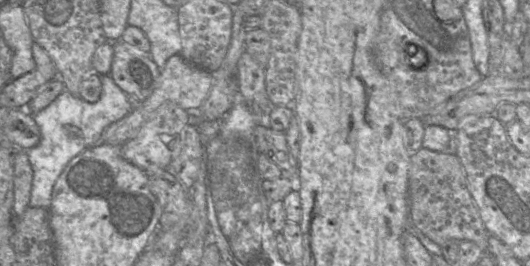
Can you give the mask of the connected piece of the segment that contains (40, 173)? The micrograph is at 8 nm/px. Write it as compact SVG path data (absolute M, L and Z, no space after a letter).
M100 75L102 92L98 101L89 103L64 89L47 107L33 115L41 133L38 145L27 150L33 170L29 206L49 208L53 187L60 174L75 156L98 144L103 131L131 112L127 94L108 75Z

